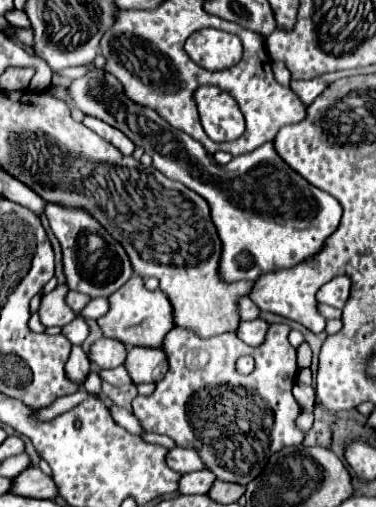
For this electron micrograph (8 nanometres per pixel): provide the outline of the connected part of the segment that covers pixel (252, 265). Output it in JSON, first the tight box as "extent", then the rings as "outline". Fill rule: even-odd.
{"extent":[67,68,341,282],"outline":[[[93,68],[83,78],[73,80],[67,90],[85,116],[99,118],[121,130],[135,146],[139,144],[155,160],[153,166],[159,172],[167,178],[179,180],[207,200],[213,224],[223,244],[217,272],[225,282],[255,280],[265,272],[291,268],[321,250],[327,236],[337,230],[341,204],[331,194],[309,184],[295,170],[291,174],[291,166],[275,152],[273,142],[221,166],[203,144],[169,126],[159,114],[155,114],[155,110],[127,100],[119,80],[101,68]]]}

